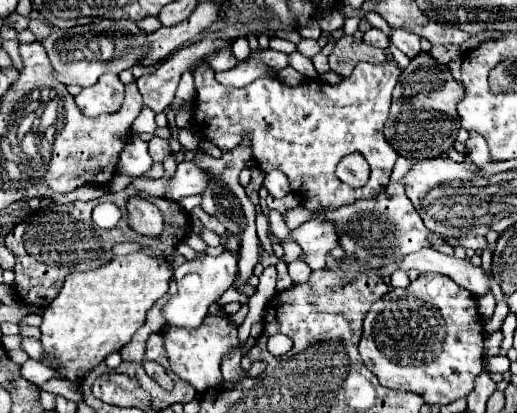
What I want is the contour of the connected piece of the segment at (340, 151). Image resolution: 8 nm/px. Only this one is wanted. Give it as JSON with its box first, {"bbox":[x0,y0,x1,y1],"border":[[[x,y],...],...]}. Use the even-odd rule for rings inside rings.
{"bbox":[194,63,400,211],"border":[[[202,63],[194,69],[196,119],[200,121],[202,135],[210,139],[222,153],[228,153],[234,147],[238,147],[238,143],[242,141],[242,135],[250,133],[252,153],[258,167],[264,173],[270,169],[282,171],[290,179],[294,193],[298,193],[300,197],[320,197],[322,211],[326,211],[330,207],[350,205],[358,199],[376,197],[380,191],[386,189],[392,167],[398,159],[398,153],[382,137],[382,127],[388,119],[392,89],[398,77],[400,77],[400,67],[392,63],[384,63],[384,65],[358,63],[352,75],[342,79],[338,85],[308,81],[296,87],[288,87],[276,75],[264,75],[242,89],[234,89],[234,87],[220,85],[215,79],[215,71],[207,63]],[[350,153],[364,155],[370,165],[370,179],[364,187],[358,187],[358,189],[340,183],[340,179],[334,173],[336,165]]]}

